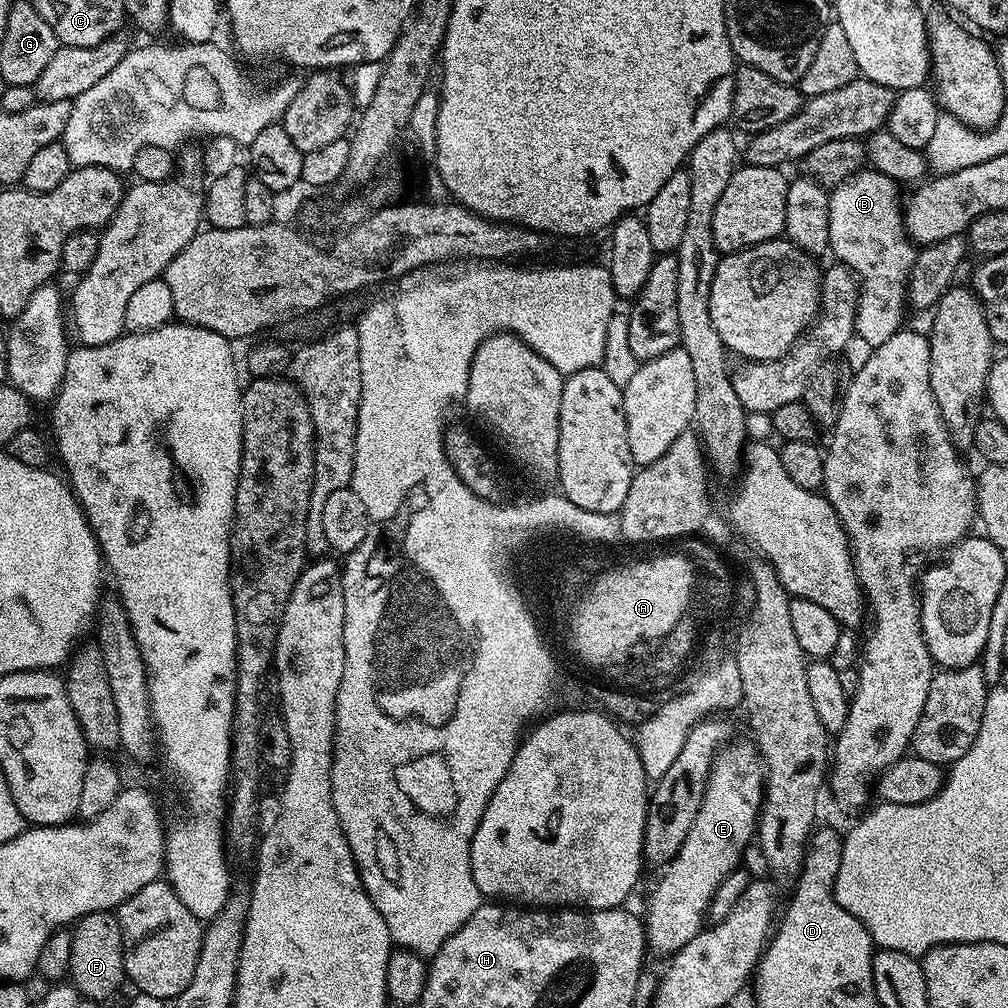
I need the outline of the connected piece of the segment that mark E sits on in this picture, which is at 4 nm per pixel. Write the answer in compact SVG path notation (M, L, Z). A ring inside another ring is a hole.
M738 740L716 753L698 818L694 818L694 826L690 826L690 834L686 834L686 842L682 842L678 854L661 871L664 873L648 900L648 917L645 915L642 923L651 951L653 948L656 952L671 954L699 934L705 927L714 890L741 863L744 847L751 840L753 843L757 835L766 773L755 743Z

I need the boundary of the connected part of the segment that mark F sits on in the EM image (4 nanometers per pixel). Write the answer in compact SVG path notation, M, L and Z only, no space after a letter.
M91 912L81 916L75 921L71 929L72 941L68 944L68 972L70 983L85 1001L108 1000L120 988L120 983L125 983L124 975L124 943L122 942L122 930L118 926L118 918L112 912Z

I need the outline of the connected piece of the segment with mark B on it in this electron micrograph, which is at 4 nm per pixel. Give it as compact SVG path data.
M863 168L829 191L829 251L839 263L846 265L860 282L860 296L855 312L855 335L873 348L901 329L907 305L909 274L916 260L917 247L904 228L901 187L897 181L873 168Z

